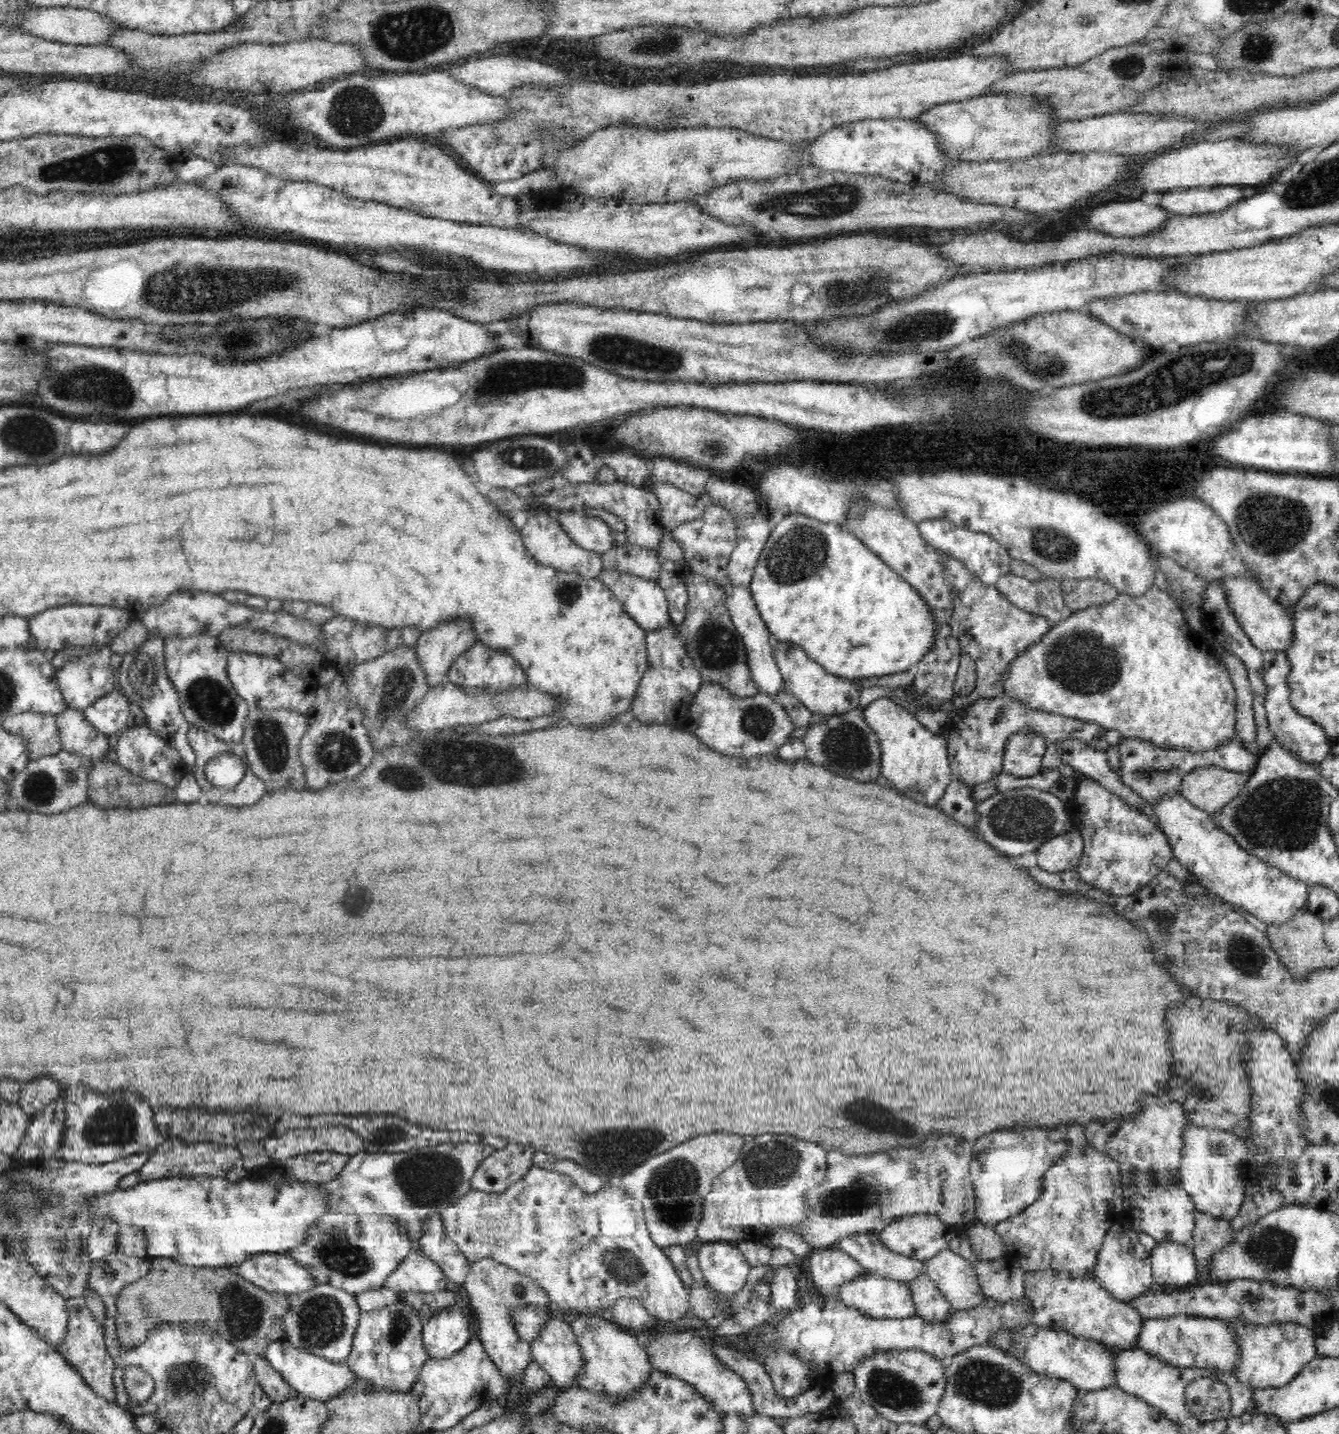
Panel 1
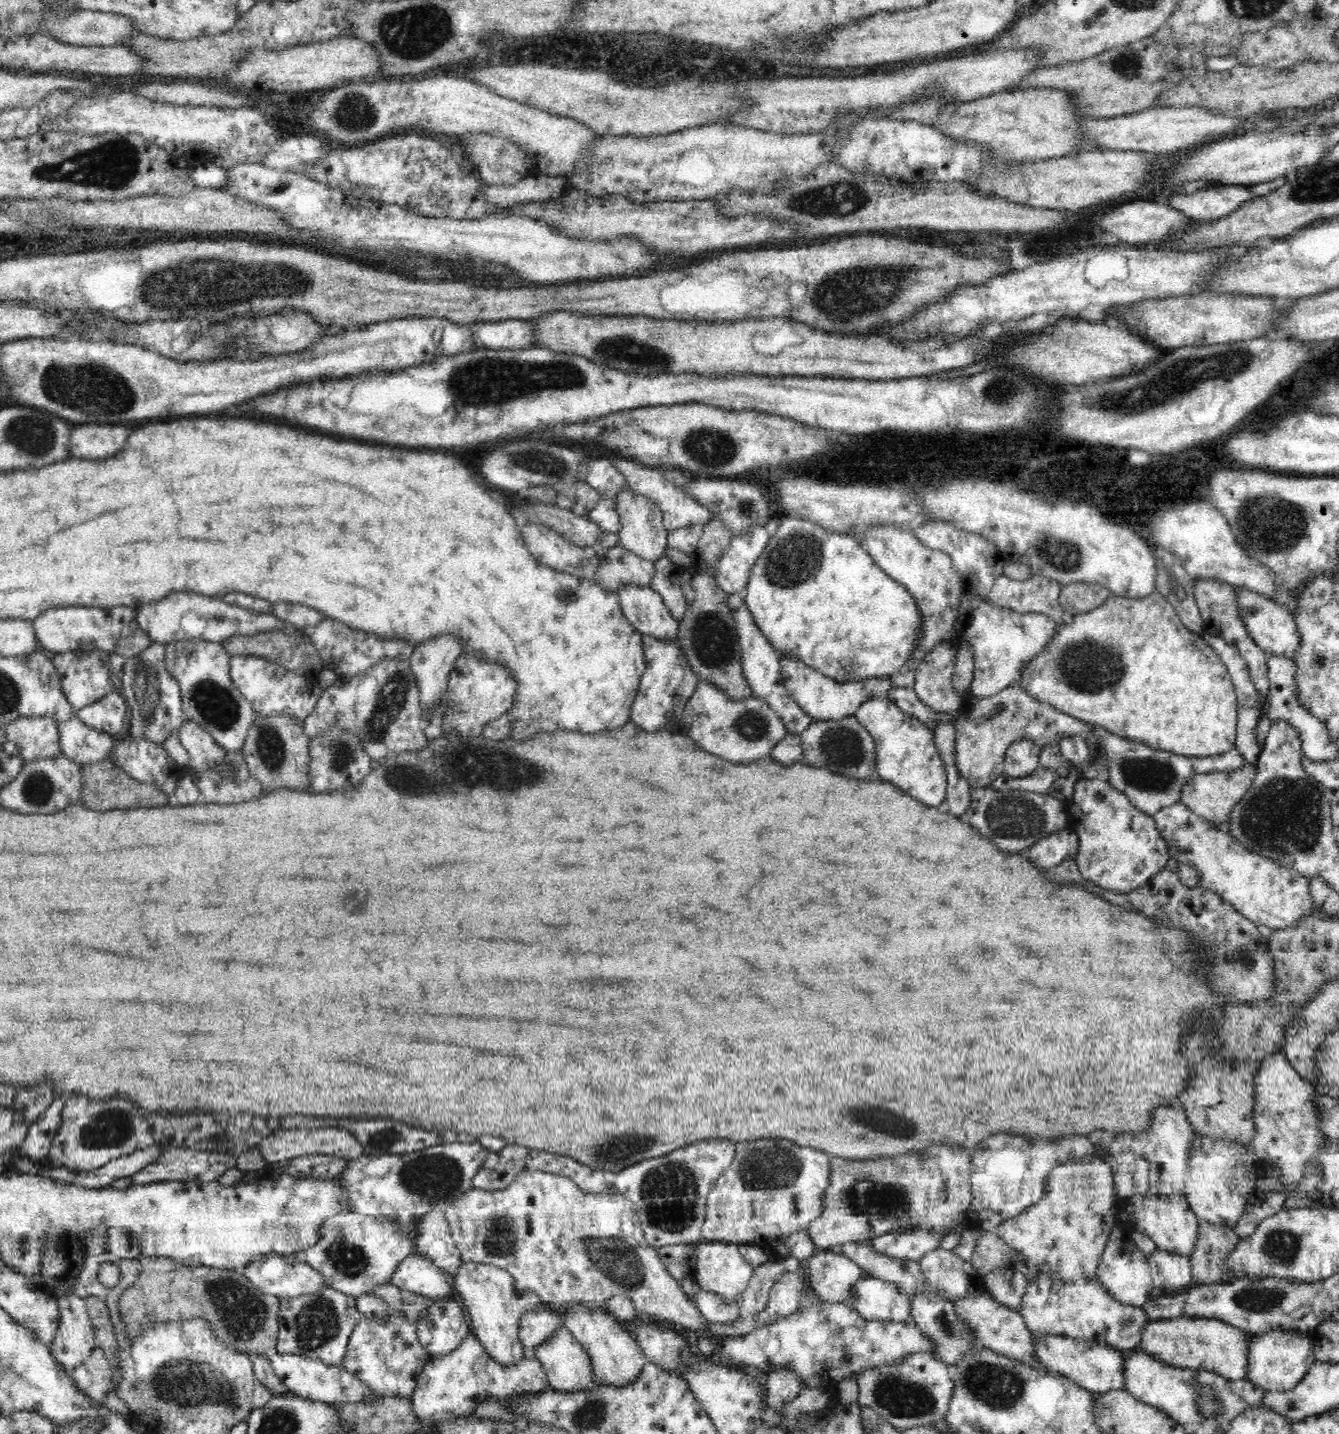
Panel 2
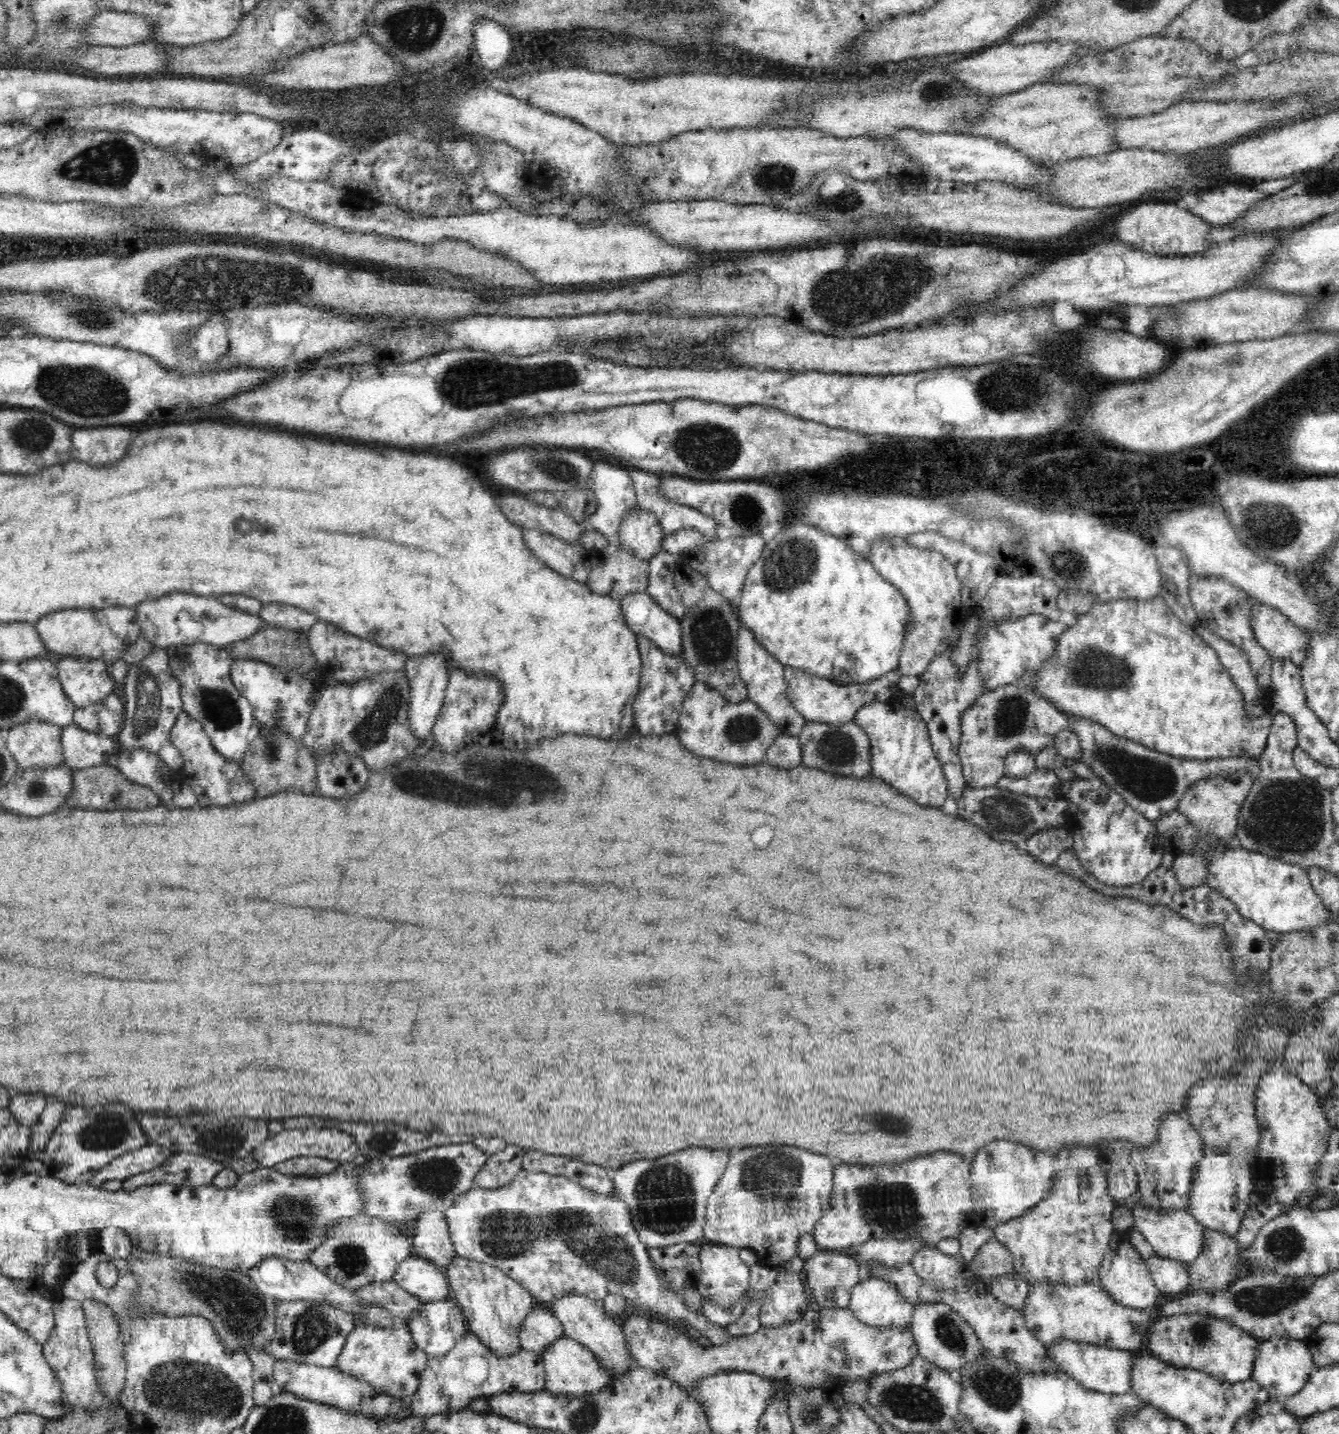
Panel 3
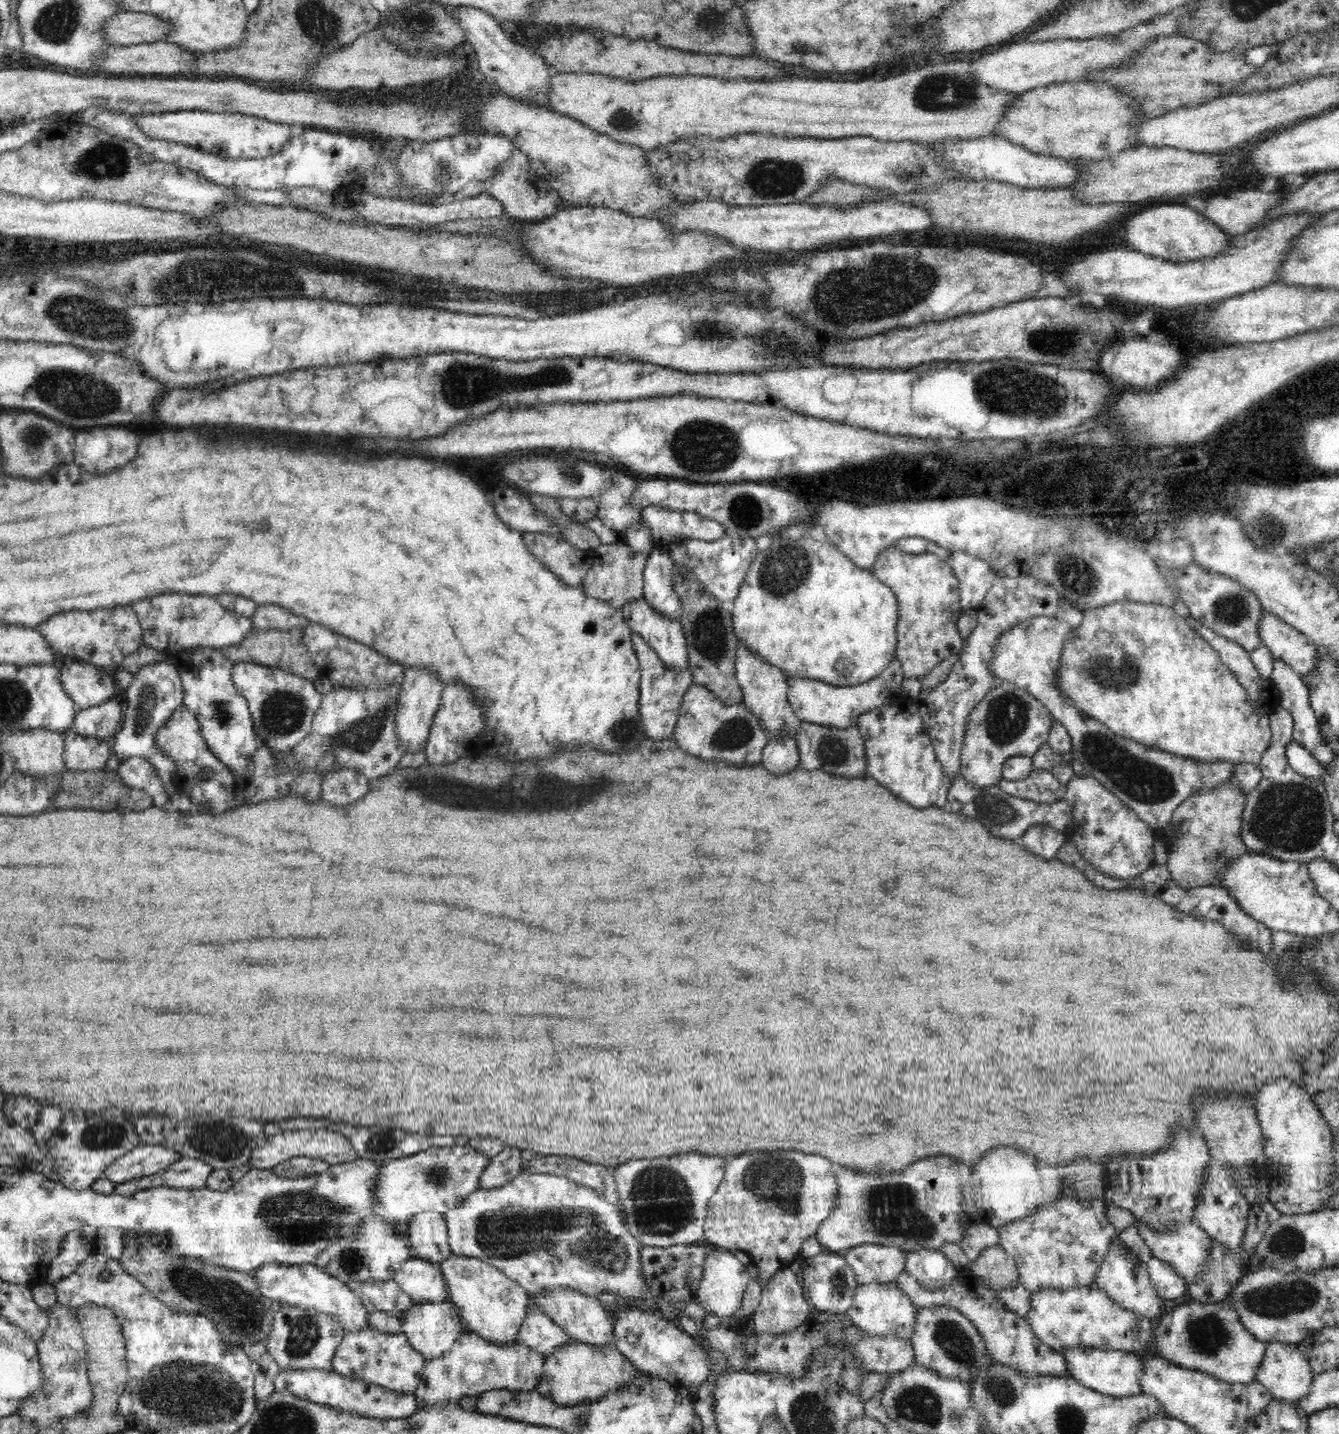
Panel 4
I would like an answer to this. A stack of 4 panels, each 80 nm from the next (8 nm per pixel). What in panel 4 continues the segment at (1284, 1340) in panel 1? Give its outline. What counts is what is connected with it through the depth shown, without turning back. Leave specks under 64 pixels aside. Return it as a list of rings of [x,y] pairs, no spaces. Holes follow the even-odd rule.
[[[1273,1342],[1267,1343],[1256,1378],[1274,1399],[1296,1403],[1309,1393],[1313,1375],[1296,1343]]]

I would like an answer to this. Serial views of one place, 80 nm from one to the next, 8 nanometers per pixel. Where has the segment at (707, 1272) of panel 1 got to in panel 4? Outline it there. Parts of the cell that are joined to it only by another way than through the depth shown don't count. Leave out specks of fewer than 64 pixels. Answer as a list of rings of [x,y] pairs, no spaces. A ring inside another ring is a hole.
[[[710,1249],[709,1255],[705,1258],[703,1277],[697,1289],[696,1299],[704,1307],[706,1314],[720,1317],[720,1324],[718,1324],[720,1327],[742,1332],[744,1320],[737,1318],[737,1314],[744,1302],[744,1294],[750,1281],[746,1265],[741,1263],[731,1251]]]

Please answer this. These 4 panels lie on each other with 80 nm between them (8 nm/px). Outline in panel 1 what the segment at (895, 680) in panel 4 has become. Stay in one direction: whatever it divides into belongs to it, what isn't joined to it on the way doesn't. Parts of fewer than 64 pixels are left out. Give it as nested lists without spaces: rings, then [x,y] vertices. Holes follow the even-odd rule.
[[[774,643],[775,660],[785,680],[787,690],[804,705],[813,716],[832,717],[846,714],[861,707],[860,697],[864,684],[838,677],[825,671],[818,663],[808,658],[806,651],[794,643]]]

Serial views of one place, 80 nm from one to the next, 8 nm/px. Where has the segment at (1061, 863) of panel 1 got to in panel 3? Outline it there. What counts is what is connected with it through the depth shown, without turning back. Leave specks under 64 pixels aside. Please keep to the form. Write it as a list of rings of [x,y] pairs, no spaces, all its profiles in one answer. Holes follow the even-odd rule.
[[[1049,827],[1032,834],[1030,838],[1027,838],[1025,844],[1028,852],[1036,860],[1040,860],[1044,864],[1052,864],[1052,862],[1056,862],[1056,858],[1060,856],[1060,853],[1072,849],[1073,838],[1072,833],[1067,828]]]

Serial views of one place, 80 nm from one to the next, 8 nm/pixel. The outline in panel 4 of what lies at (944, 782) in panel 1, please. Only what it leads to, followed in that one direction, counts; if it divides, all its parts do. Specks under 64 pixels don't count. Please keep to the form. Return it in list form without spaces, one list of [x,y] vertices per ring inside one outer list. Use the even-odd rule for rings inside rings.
[[[907,700],[903,705],[888,705],[870,710],[857,719],[865,744],[866,772],[880,782],[880,786],[892,790],[898,798],[912,802],[916,808],[944,806],[951,785],[928,735],[917,702]]]

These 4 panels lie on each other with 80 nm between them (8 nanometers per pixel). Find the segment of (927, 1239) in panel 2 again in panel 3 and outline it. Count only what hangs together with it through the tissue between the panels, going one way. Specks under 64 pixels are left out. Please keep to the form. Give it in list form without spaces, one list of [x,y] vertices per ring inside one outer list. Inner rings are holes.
[[[873,1239],[854,1247],[850,1257],[858,1263],[862,1278],[872,1278],[876,1267],[884,1269],[902,1266],[910,1262],[916,1250],[924,1247],[921,1242],[903,1242],[896,1239]]]

